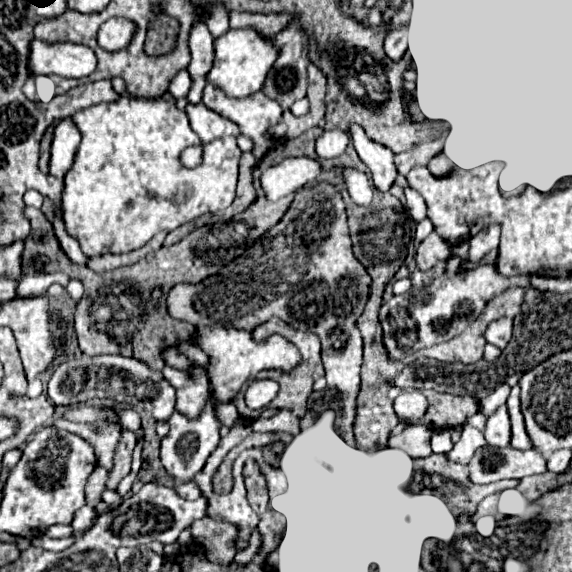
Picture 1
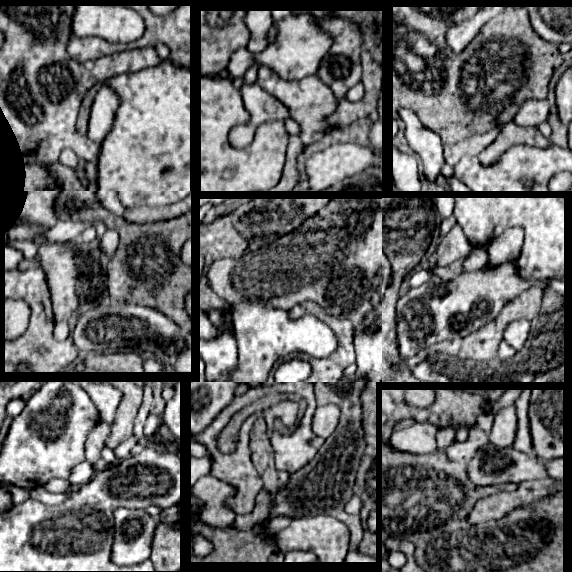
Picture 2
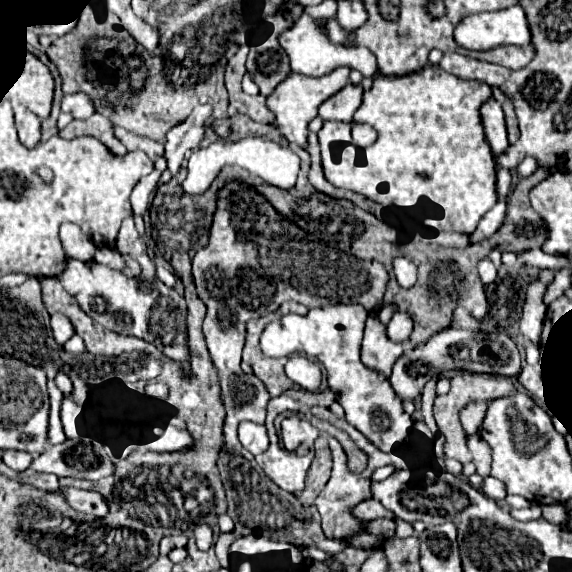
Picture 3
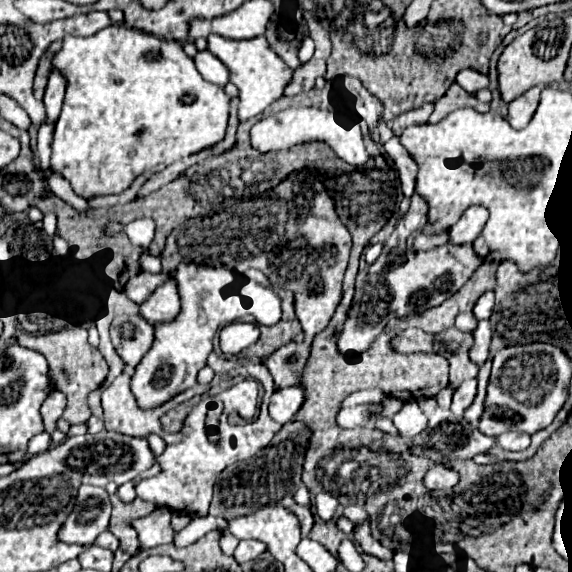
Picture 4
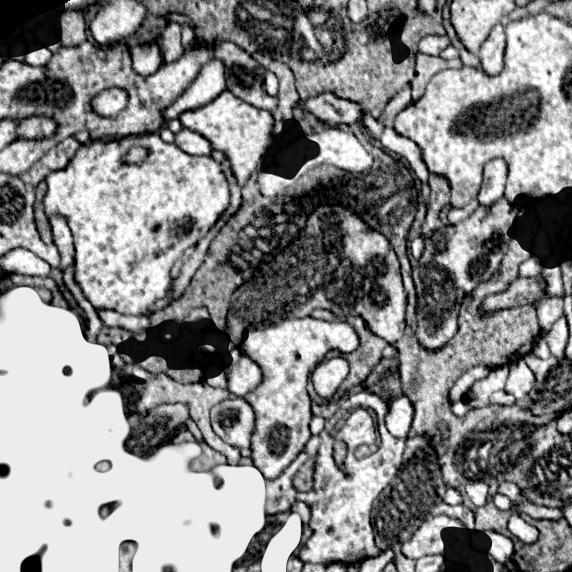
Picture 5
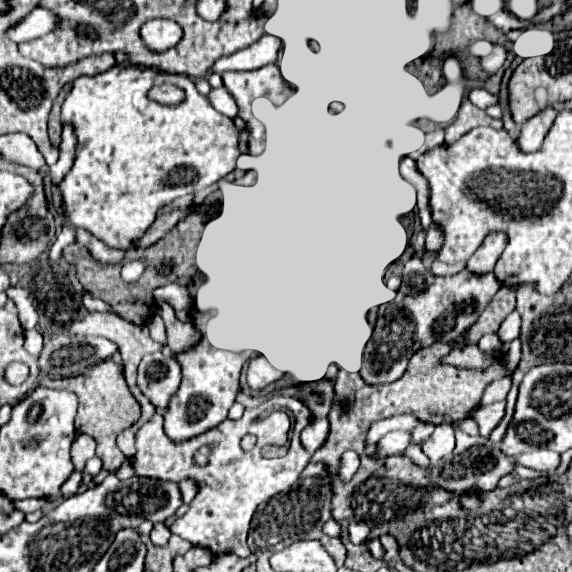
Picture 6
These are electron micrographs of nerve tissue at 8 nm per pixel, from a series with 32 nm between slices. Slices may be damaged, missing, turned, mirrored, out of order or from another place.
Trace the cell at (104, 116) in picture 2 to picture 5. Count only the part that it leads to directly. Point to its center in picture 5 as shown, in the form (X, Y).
(61, 231)

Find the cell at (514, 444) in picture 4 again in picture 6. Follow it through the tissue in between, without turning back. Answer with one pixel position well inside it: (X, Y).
(544, 461)

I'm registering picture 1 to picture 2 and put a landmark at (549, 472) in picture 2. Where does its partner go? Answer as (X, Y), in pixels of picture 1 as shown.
(544, 467)

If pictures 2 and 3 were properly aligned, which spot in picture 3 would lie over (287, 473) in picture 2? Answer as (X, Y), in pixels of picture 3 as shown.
(290, 492)

